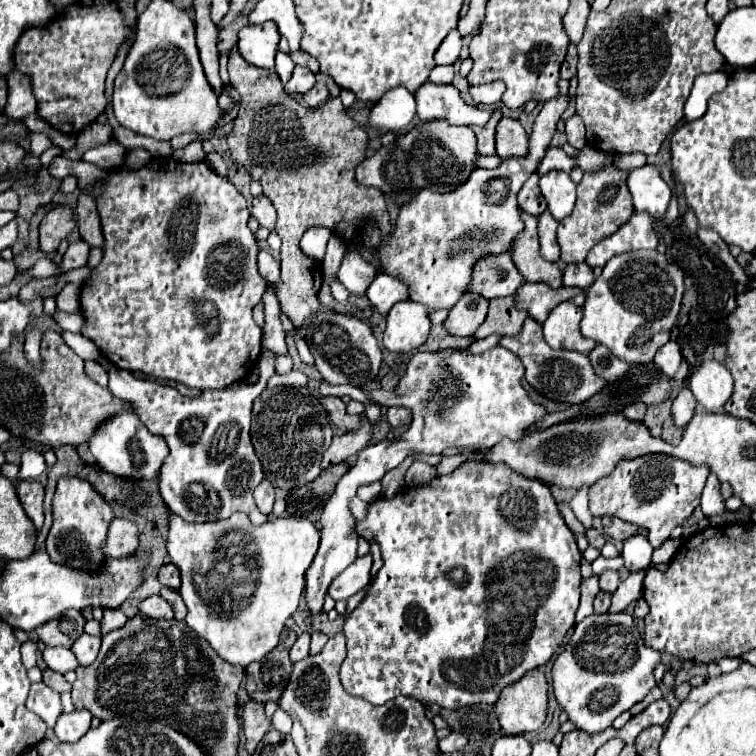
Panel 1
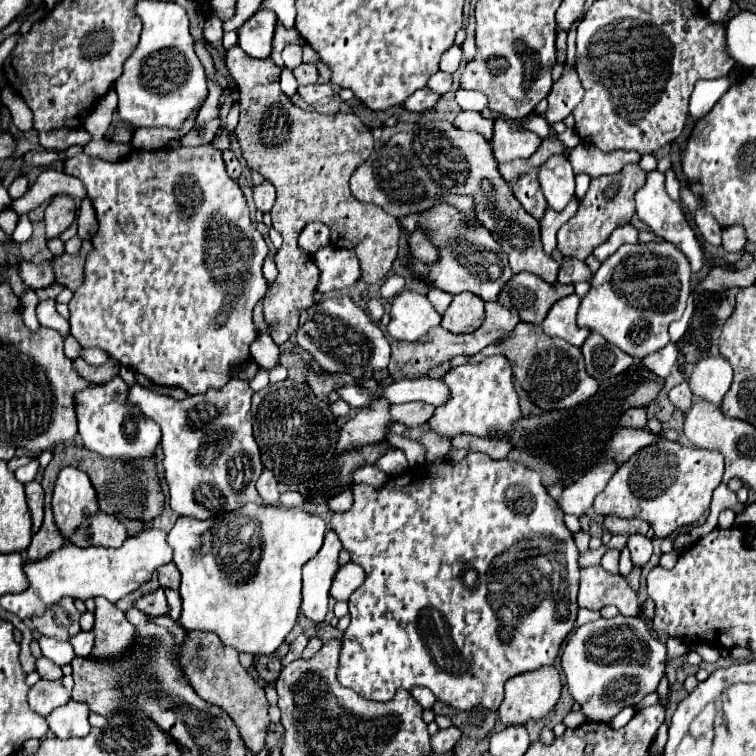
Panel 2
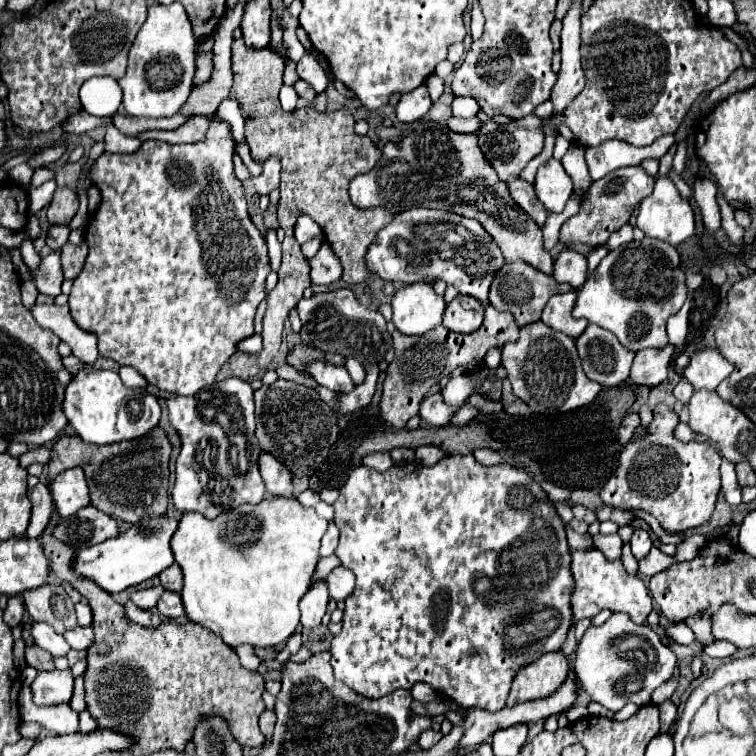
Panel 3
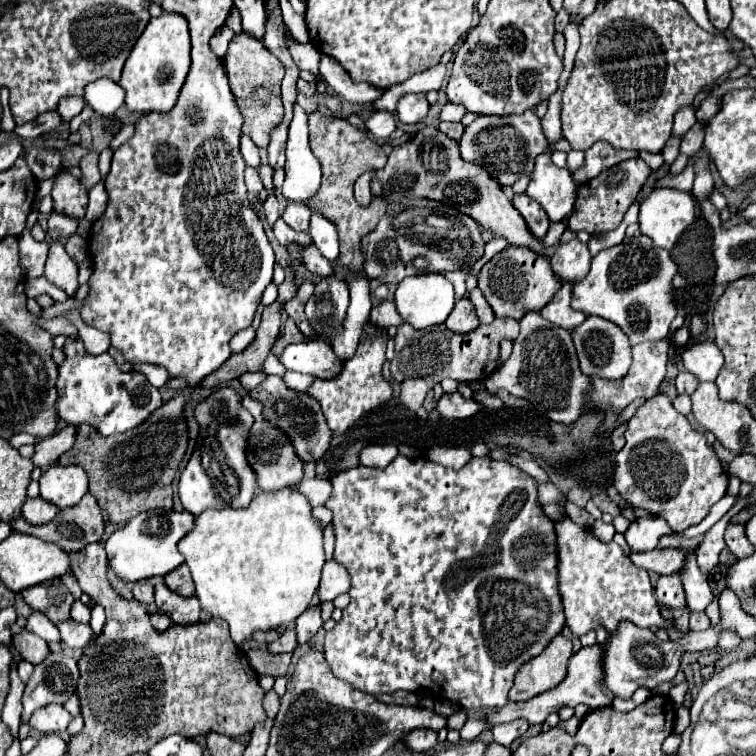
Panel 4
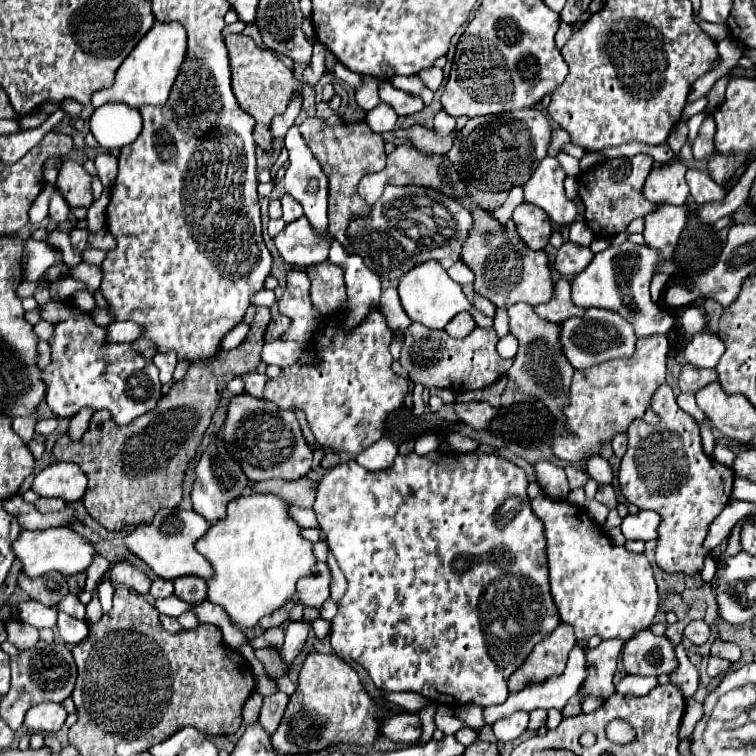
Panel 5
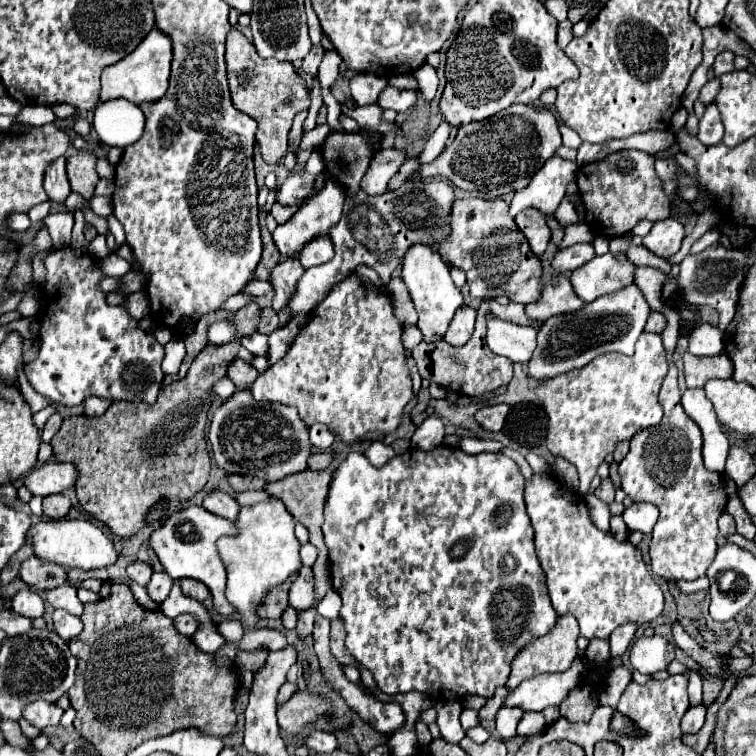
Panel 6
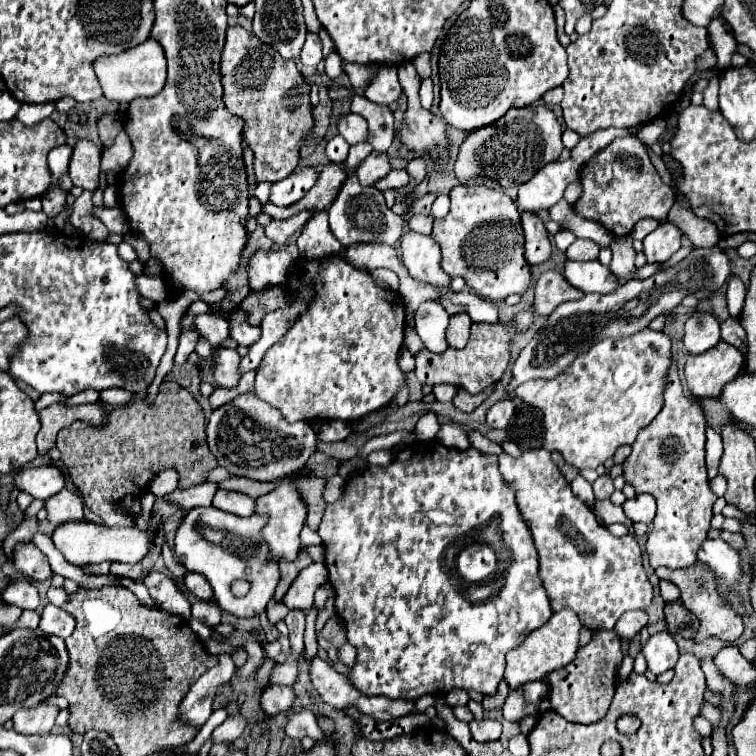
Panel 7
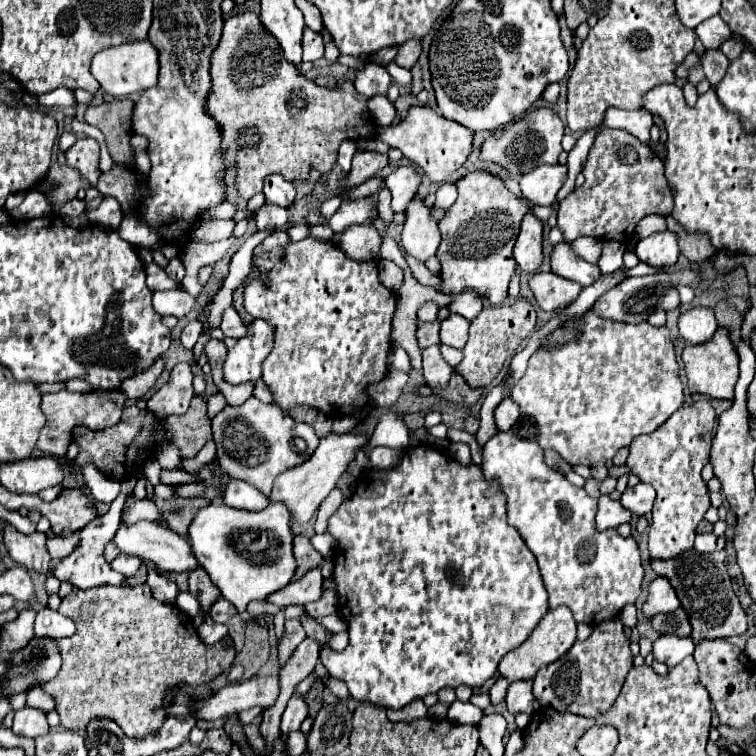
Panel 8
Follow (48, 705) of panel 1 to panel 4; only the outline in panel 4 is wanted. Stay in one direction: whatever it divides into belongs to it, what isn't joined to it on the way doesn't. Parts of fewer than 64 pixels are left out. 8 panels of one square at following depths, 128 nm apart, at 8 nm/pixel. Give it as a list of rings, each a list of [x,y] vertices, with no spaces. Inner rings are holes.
[[[50,652],[40,664],[34,664],[34,672],[26,682],[22,696],[22,722],[28,722],[30,714],[46,704],[64,704],[78,684],[76,660],[68,654]]]

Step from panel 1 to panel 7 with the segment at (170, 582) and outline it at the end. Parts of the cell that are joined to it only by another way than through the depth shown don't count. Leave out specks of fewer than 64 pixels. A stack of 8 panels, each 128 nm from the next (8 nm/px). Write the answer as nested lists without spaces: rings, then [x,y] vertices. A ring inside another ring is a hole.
[[[188,572],[184,576],[184,584],[188,588],[188,592],[198,598],[198,600],[212,600],[214,592],[212,592],[212,586],[208,584],[208,580],[196,572]]]

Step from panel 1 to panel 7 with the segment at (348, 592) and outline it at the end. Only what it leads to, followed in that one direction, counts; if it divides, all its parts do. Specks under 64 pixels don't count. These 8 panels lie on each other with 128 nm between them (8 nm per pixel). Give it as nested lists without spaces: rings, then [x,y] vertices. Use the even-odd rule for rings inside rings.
[[[324,560],[320,562],[312,562],[308,568],[304,568],[298,578],[292,582],[292,586],[288,588],[288,592],[284,594],[282,602],[288,608],[298,608],[298,610],[306,610],[312,606],[314,602],[314,592],[318,586],[328,582],[328,568],[324,564]]]

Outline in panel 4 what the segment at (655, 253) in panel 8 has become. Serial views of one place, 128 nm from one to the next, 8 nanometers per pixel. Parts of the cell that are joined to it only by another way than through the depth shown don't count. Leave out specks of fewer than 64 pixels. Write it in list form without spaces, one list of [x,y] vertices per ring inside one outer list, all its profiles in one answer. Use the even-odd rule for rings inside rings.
[[[652,190],[640,204],[640,232],[672,250],[680,234],[694,222],[694,200],[678,190]]]

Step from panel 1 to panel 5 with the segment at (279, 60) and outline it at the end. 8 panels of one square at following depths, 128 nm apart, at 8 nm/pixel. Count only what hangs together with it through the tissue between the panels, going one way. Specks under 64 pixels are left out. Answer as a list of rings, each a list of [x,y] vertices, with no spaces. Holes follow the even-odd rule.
[[[292,126],[288,130],[284,144],[286,144],[286,150],[288,150],[288,162],[290,162],[290,166],[286,170],[286,176],[284,176],[284,188],[292,198],[296,198],[302,204],[304,216],[308,216],[314,230],[322,234],[322,232],[328,230],[328,214],[326,214],[328,212],[328,180],[326,180],[318,160],[308,150],[304,138],[300,136],[298,126]],[[332,240],[330,246],[330,256],[328,260],[344,270],[344,280],[346,280],[346,294],[348,294],[348,304],[346,304],[346,324],[356,326],[368,310],[378,306],[382,286],[380,286],[380,276],[376,276],[360,256],[348,256],[344,248]]]

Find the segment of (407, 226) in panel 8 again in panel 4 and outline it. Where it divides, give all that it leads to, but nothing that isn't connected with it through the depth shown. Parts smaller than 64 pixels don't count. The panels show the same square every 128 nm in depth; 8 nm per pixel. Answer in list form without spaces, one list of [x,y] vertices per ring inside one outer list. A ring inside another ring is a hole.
[[[440,272],[410,276],[396,288],[396,308],[414,328],[442,324],[454,304],[454,286]]]

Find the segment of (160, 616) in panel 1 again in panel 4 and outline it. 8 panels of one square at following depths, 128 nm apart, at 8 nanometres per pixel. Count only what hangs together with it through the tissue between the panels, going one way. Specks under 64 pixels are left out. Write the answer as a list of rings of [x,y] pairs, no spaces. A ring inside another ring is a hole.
[[[136,582],[132,592],[134,592],[134,598],[144,602],[144,604],[152,604],[154,602],[154,588],[148,582]]]

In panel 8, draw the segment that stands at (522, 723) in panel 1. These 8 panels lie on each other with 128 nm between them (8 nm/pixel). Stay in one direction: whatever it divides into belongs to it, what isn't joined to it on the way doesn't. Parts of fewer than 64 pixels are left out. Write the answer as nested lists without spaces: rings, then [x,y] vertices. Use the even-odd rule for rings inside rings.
[[[564,606],[552,608],[548,614],[544,614],[544,618],[538,622],[538,626],[532,630],[532,634],[526,638],[526,642],[522,642],[518,648],[504,654],[504,658],[498,664],[498,672],[500,672],[500,676],[508,678],[510,682],[530,680],[542,666],[556,662],[560,656],[564,656],[572,648],[574,642],[576,642],[576,620],[574,620],[570,608],[564,608]]]

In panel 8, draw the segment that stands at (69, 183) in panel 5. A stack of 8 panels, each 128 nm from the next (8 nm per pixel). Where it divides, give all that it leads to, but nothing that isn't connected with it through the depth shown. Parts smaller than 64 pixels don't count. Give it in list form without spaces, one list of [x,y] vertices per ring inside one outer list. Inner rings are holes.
[[[88,136],[78,138],[76,144],[66,150],[66,162],[72,168],[78,168],[90,184],[98,182],[98,176],[100,176],[98,160],[100,160],[100,146],[94,138],[88,138]]]

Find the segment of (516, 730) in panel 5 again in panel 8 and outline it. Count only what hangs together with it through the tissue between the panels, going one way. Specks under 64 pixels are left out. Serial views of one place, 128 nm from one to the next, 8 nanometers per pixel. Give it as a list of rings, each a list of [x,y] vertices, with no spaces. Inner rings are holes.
[[[532,680],[512,682],[508,688],[508,694],[506,694],[506,704],[512,714],[518,714],[518,712],[534,714],[536,708],[540,708],[540,704],[532,692]]]

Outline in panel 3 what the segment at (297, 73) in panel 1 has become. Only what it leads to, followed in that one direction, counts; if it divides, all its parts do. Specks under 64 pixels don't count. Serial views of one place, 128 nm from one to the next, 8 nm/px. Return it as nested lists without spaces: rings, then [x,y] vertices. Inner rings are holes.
[[[306,52],[306,54],[298,60],[296,66],[298,66],[298,74],[300,74],[300,78],[302,78],[304,82],[308,82],[316,92],[324,92],[324,90],[326,90],[330,78],[326,76],[324,68],[320,66],[316,54]]]

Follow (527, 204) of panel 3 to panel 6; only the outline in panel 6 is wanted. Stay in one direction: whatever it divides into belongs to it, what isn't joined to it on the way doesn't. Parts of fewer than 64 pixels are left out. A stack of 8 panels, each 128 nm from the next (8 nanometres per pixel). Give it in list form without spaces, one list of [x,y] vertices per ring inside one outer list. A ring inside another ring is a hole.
[[[526,208],[516,216],[516,224],[528,238],[530,250],[540,258],[550,242],[550,228],[546,224],[546,216],[536,208]]]

